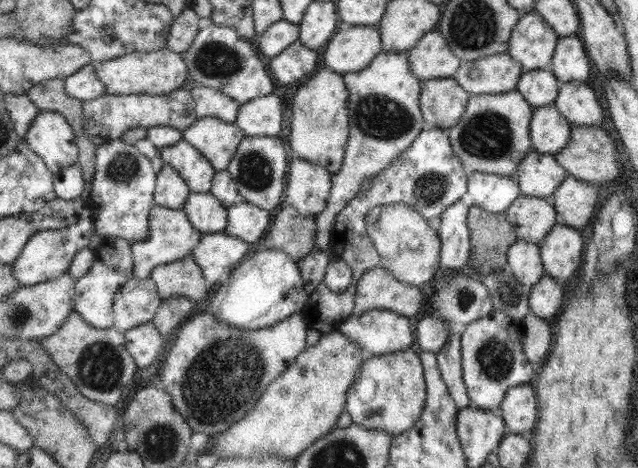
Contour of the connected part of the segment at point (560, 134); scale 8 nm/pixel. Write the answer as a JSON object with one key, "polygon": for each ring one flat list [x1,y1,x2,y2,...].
{"polygon":[[556,105,533,107,531,115,531,145,541,153,559,153,570,139,572,125]]}

